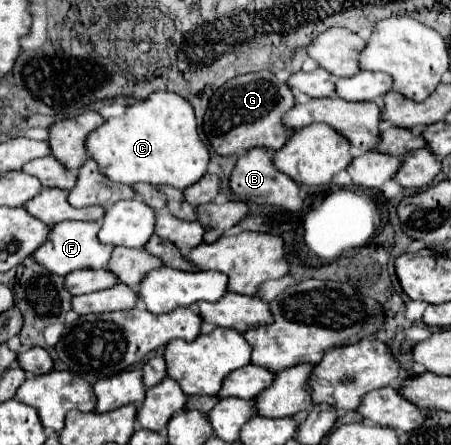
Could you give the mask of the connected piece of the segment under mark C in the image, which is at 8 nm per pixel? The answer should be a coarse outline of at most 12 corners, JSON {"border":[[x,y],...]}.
{"border":[[157,91],[87,153],[115,183],[181,191],[211,161],[193,105]]}

